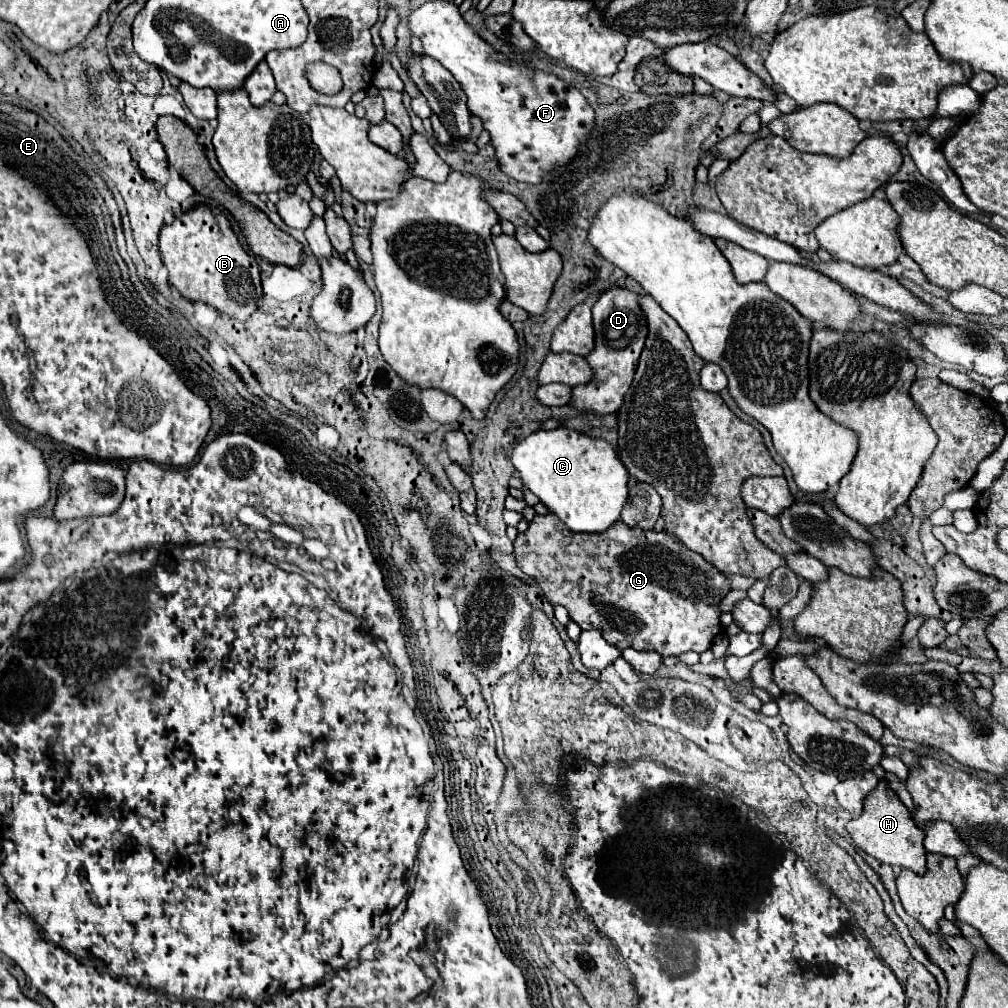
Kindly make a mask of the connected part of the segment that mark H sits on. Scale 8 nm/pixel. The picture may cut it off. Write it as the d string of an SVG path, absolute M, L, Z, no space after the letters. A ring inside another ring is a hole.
M879 782L879 786L869 792L863 802L863 812L847 822L847 832L853 842L865 850L869 856L899 868L909 868L917 874L925 874L925 846L923 846L923 830L915 826L909 810L897 798L897 794L887 786L887 782Z

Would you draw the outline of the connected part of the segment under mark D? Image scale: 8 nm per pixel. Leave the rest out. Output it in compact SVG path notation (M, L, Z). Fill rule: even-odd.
M619 286L607 288L593 304L593 324L595 324L595 350L587 356L587 360L595 370L595 378L589 384L573 388L571 404L575 404L581 410L605 416L617 412L619 406L623 404L623 394L627 392L633 380L637 360L645 346L647 318L639 306L639 294Z

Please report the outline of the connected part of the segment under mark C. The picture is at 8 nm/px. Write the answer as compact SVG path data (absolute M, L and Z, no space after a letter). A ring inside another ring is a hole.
M567 428L539 430L515 446L511 460L525 488L573 532L605 532L619 520L627 502L629 472L607 440Z

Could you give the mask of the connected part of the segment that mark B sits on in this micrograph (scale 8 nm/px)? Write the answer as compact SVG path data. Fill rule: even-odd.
M199 204L177 216L171 224L165 224L159 234L159 248L163 264L169 270L169 282L191 302L205 302L219 312L245 322L257 310L257 298L263 294L259 266L249 256L231 222L219 208Z

